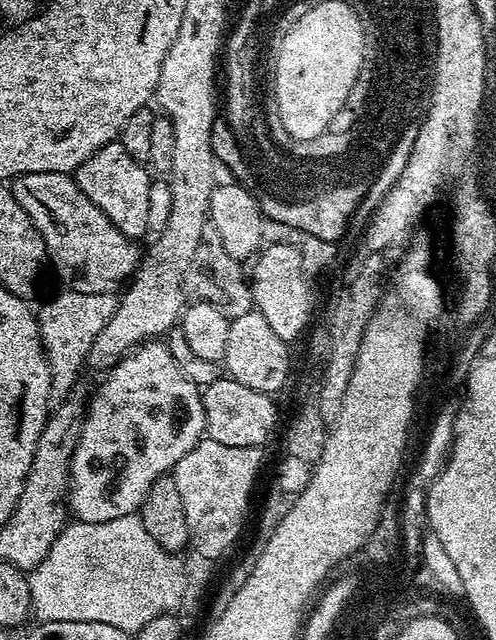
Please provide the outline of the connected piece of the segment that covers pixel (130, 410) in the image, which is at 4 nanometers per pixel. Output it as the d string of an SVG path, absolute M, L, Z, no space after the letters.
M145 341L141 343L139 347L129 351L128 354L125 355L124 358L121 359L120 362L117 363L115 367L111 368L111 370L109 370L105 375L108 376L106 376L105 379L97 385L96 392L94 392L93 395L90 395L90 398L87 400L86 414L82 420L82 426L80 428L80 440L78 440L76 443L76 448L72 454L72 460L68 466L68 497L66 503L70 508L71 514L75 516L75 518L81 523L101 523L102 521L114 521L118 517L126 517L127 515L137 514L137 512L139 512L140 506L144 504L144 498L150 489L150 485L154 485L154 481L158 481L158 477L169 474L169 472L175 468L176 463L178 461L182 461L182 457L186 457L186 453L190 453L190 449L194 449L197 445L199 445L201 439L205 438L206 435L206 428L204 425L204 396L202 394L201 388L197 387L196 384L191 383L191 381L188 380L186 376L184 376L182 369L174 361L174 357L169 353L167 346L165 346L163 342Z

